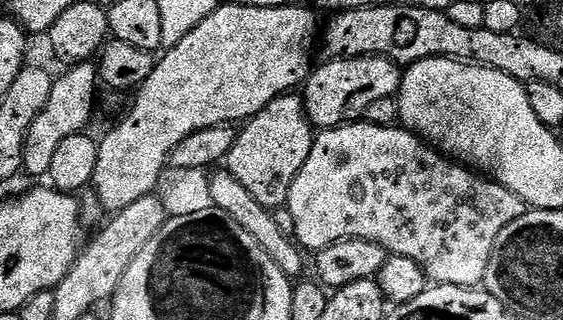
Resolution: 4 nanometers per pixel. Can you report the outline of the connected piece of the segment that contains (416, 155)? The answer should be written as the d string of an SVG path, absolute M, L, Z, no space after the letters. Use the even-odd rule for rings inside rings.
M365 122L344 124L340 128L328 128L315 135L314 145L308 154L308 162L304 162L300 174L296 174L296 182L292 182L288 201L288 213L290 212L290 220L294 223L293 239L303 249L311 248L311 253L317 254L322 249L332 246L337 240L367 240L373 244L379 244L391 256L412 258L412 262L416 262L416 266L420 266L420 270L424 270L427 281L434 284L464 286L465 288L477 288L485 281L488 258L492 258L492 246L496 246L496 238L500 238L500 230L504 230L504 226L512 226L512 222L516 222L516 218L523 216L527 210L528 205L519 196L512 194L512 190L508 190L496 183L495 180L443 156L437 148L427 144L422 137L415 136L413 132L401 126L381 128Z

